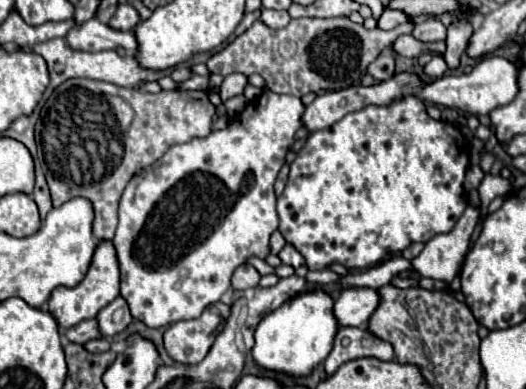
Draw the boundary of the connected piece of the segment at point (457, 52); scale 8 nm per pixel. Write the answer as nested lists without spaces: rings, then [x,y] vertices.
[[[459,20],[459,22],[455,22],[455,24],[451,24],[447,28],[447,40],[445,40],[447,50],[445,50],[443,58],[445,58],[447,66],[449,66],[449,70],[459,68],[459,58],[461,58],[465,46],[469,44],[471,34],[473,34],[473,26],[467,20]]]

